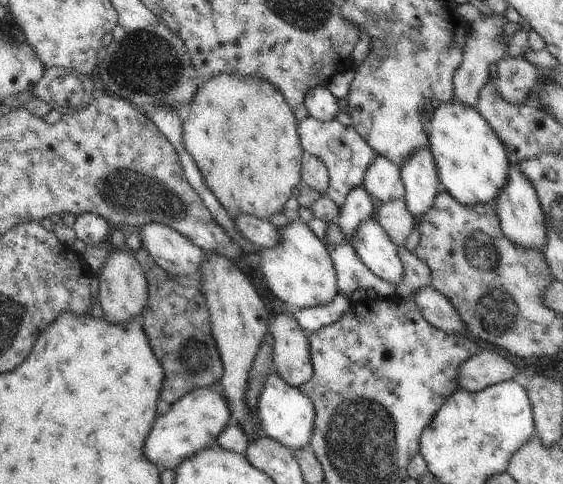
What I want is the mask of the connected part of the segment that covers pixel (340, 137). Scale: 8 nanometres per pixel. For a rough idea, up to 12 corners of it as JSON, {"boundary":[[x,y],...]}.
{"boundary":[[308,116],[302,149],[328,167],[340,211],[377,155],[352,125]]}

